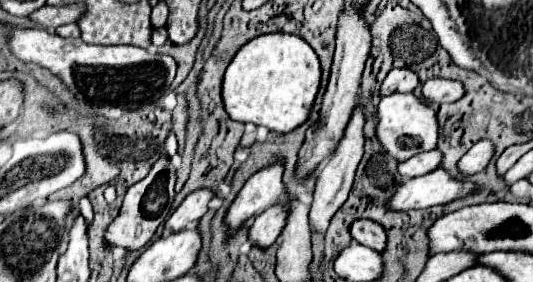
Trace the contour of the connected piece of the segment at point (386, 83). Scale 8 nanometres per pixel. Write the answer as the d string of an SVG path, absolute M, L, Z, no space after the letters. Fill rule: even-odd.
M393 68L381 82L381 94L393 94L393 92L413 92L419 84L419 78L409 68Z

